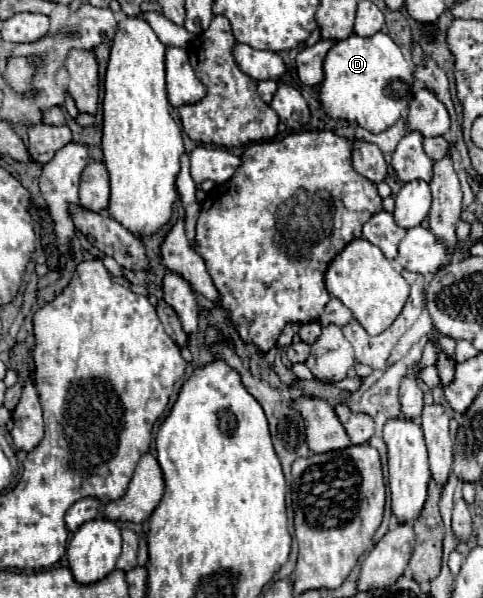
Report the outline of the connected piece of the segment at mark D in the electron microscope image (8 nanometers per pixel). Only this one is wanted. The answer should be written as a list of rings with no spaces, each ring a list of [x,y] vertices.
[[[380,31],[372,37],[352,33],[348,39],[336,43],[324,59],[320,101],[330,117],[356,123],[370,133],[380,133],[406,113],[412,101],[412,85],[412,63],[406,61],[402,49],[388,33]]]

